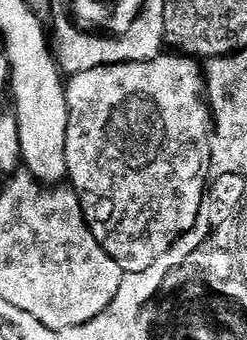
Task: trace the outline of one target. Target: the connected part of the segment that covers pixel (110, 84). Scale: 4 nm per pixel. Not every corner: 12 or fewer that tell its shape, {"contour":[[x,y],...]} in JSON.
{"contour":[[190,56],[66,82],[97,243],[144,273],[199,224],[213,122]]}

